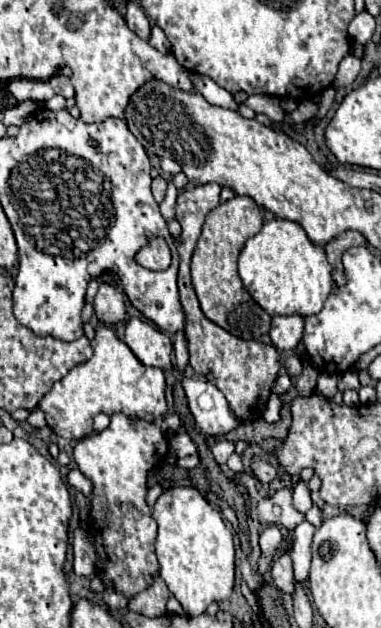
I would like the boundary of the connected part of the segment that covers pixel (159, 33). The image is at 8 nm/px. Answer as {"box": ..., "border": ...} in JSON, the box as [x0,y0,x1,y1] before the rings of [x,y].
{"box":[148,24,170,52],"border":[[[152,24],[152,36],[150,36],[148,42],[160,52],[170,52],[170,42],[168,42],[164,30],[160,26],[156,26],[156,24]]]}

